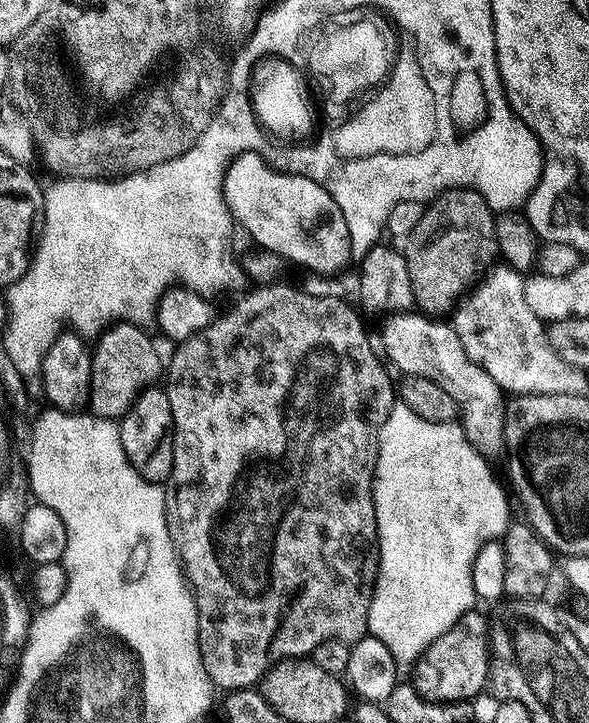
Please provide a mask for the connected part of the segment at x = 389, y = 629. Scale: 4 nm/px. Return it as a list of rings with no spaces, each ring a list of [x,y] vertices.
[[[403,402],[393,403],[392,409],[388,411],[386,422],[380,427],[376,477],[372,483],[372,497],[376,511],[376,539],[380,546],[380,567],[376,573],[378,586],[372,592],[372,601],[370,602],[368,631],[371,636],[378,638],[378,642],[382,642],[382,646],[386,646],[386,650],[390,650],[390,654],[396,660],[397,665],[415,665],[421,654],[439,636],[446,634],[446,630],[450,630],[450,626],[454,626],[454,622],[458,622],[458,618],[462,618],[467,612],[473,611],[475,604],[472,603],[477,603],[478,597],[472,585],[472,563],[482,545],[499,541],[510,525],[508,500],[504,497],[504,488],[496,481],[496,476],[488,469],[488,464],[489,461],[481,456],[464,436],[464,429],[459,423],[439,424],[438,422],[430,422],[426,418],[414,414],[414,410],[410,410],[410,406],[406,406]]]

